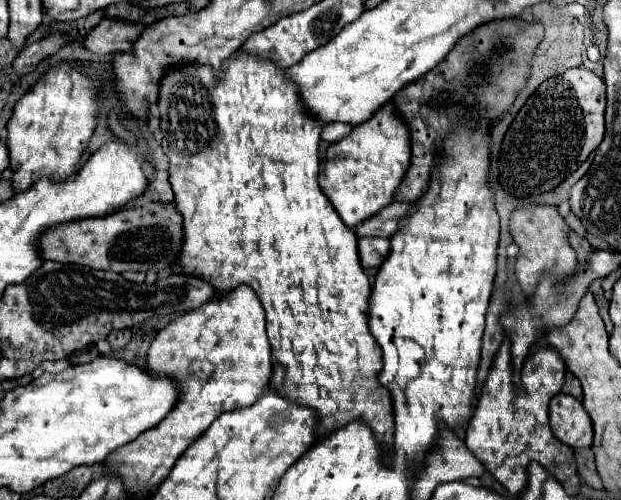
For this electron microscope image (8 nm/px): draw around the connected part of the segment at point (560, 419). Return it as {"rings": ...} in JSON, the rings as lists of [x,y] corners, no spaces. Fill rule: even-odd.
{"rings":[[[557,394],[549,404],[553,434],[571,448],[589,448],[593,442],[591,418],[583,404],[567,394]]]}

